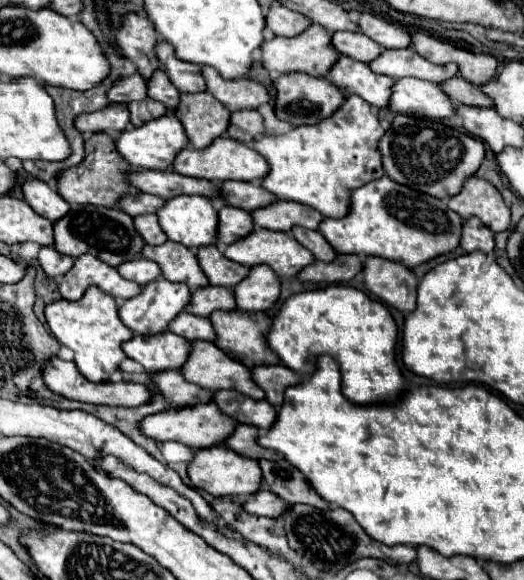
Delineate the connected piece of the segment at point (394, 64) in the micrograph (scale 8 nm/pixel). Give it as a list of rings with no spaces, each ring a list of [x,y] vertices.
[[[383,49],[381,57],[375,57],[369,67],[373,69],[373,73],[383,73],[393,79],[417,77],[431,83],[441,83],[457,73],[455,63],[433,65],[413,49]]]

